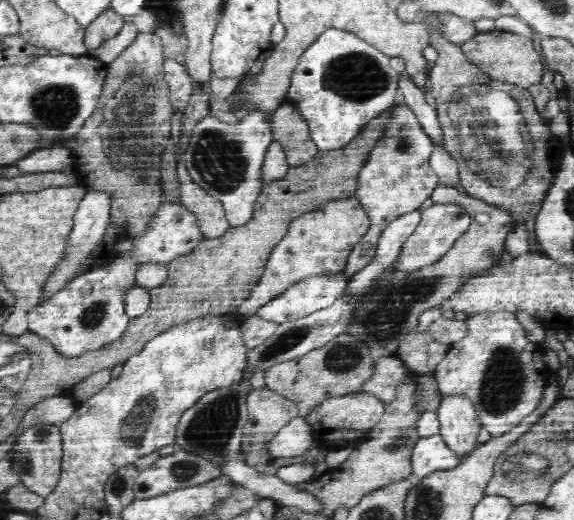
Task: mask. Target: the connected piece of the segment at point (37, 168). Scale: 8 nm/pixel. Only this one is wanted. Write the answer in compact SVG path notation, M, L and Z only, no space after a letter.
M58 147L36 149L30 152L24 159L16 163L20 171L27 174L44 172L61 172L62 169L72 165L74 159L69 147Z

